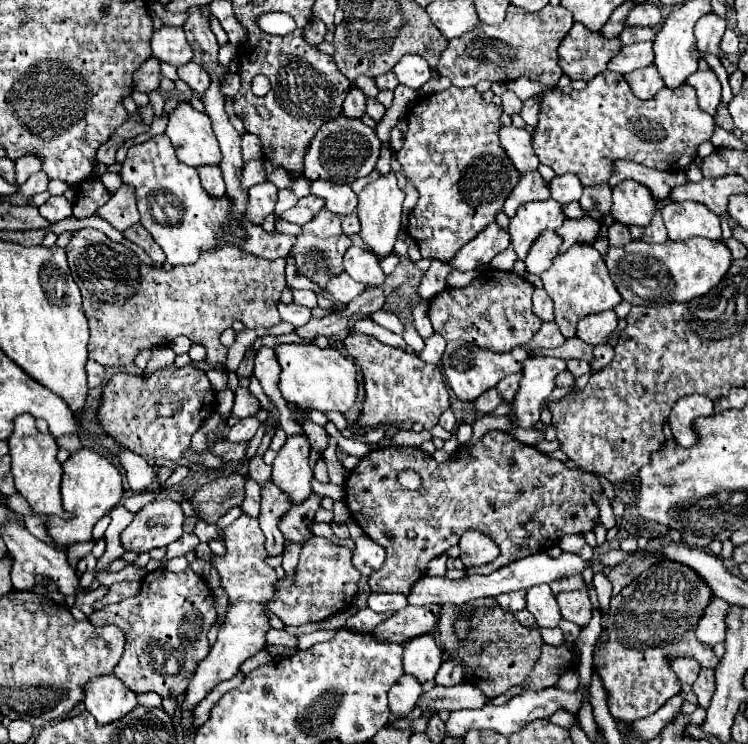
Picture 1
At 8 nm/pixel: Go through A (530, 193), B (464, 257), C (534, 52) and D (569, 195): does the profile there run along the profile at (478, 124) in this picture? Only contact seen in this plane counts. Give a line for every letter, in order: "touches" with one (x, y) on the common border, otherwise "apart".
A: touches (511, 191)
B: touches (470, 240)
C: touches (463, 87)
D: apart

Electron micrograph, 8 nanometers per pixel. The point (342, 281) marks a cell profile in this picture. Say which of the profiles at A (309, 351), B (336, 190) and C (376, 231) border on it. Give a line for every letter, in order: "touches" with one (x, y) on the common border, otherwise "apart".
A: apart
B: apart
C: apart

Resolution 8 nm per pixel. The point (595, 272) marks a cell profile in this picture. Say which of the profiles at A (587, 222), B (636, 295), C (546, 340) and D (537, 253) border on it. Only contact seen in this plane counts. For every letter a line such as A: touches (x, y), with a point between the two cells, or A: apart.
A: touches (574, 244)
B: touches (610, 277)
C: touches (560, 330)
D: touches (551, 264)

